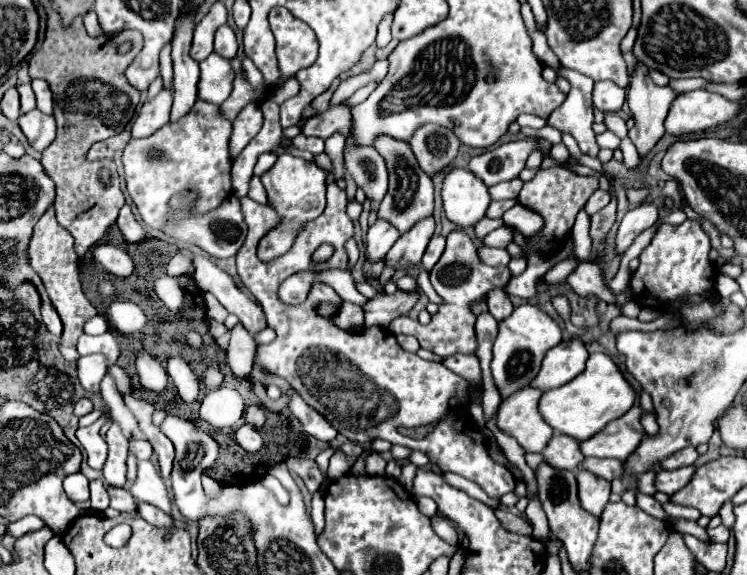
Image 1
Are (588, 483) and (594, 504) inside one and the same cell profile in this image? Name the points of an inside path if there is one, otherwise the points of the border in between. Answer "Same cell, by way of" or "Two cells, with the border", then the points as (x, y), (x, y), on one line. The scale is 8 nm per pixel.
Same cell, by way of (583, 494)

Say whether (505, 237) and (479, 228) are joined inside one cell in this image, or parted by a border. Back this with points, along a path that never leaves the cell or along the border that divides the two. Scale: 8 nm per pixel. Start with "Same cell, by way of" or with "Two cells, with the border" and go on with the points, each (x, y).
Two cells, with the border (483, 242), (484, 237), (486, 237), (488, 233), (491, 233), (492, 231), (499, 229), (500, 227), (502, 227), (502, 225), (505, 224)

